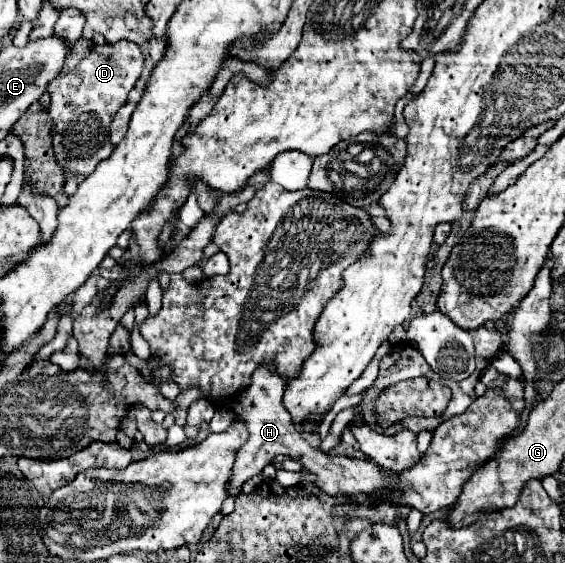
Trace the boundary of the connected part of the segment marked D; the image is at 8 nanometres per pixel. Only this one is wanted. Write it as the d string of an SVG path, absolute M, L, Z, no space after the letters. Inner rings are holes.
M119 41L115 45L103 45L95 47L89 57L85 57L73 71L59 75L49 83L49 95L51 95L51 105L49 105L49 117L53 121L53 147L57 155L57 163L61 163L63 171L73 171L81 179L87 177L99 161L109 159L113 153L113 147L109 147L109 123L113 121L113 115L121 109L121 105L127 103L129 91L135 87L139 75L143 71L143 53L139 45L131 41Z

